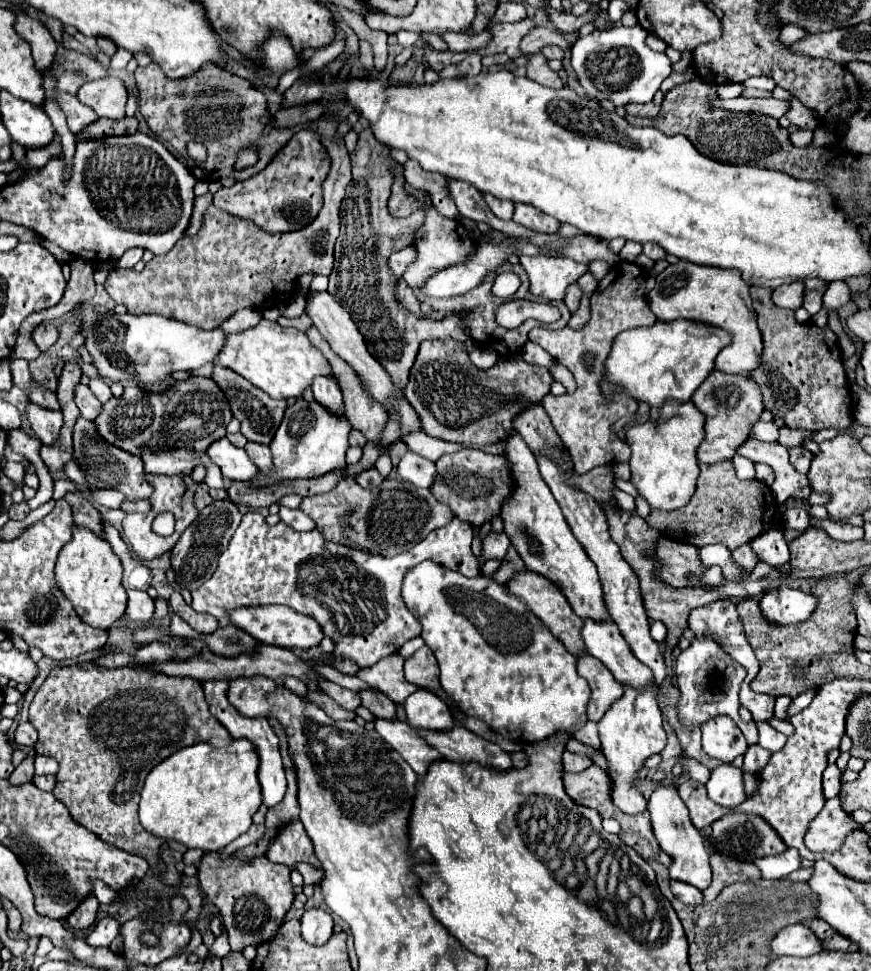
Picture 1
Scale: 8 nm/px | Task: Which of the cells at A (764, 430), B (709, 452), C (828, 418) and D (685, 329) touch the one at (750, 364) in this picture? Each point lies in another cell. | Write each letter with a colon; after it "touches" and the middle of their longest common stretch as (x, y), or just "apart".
A: apart
B: touches (730, 373)
C: touches (759, 331)
D: touches (708, 324)

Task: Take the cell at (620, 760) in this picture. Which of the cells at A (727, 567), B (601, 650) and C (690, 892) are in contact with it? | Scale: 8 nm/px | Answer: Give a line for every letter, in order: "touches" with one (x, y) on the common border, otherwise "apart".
A: apart
B: touches (638, 687)
C: apart

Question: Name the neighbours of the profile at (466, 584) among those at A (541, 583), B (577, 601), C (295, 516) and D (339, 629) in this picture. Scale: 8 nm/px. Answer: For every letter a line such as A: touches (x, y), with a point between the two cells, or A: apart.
A: touches (540, 621)
B: apart
C: apart
D: touches (413, 567)

